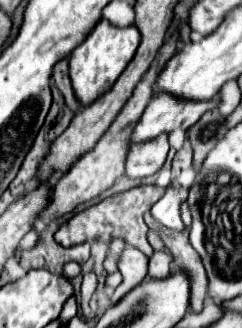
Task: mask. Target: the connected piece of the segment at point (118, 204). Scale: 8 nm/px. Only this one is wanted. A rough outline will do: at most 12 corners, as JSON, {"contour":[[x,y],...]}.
{"contour":[[136,186],[78,212],[54,234],[70,248],[110,236],[148,258],[144,214],[166,188]]}

